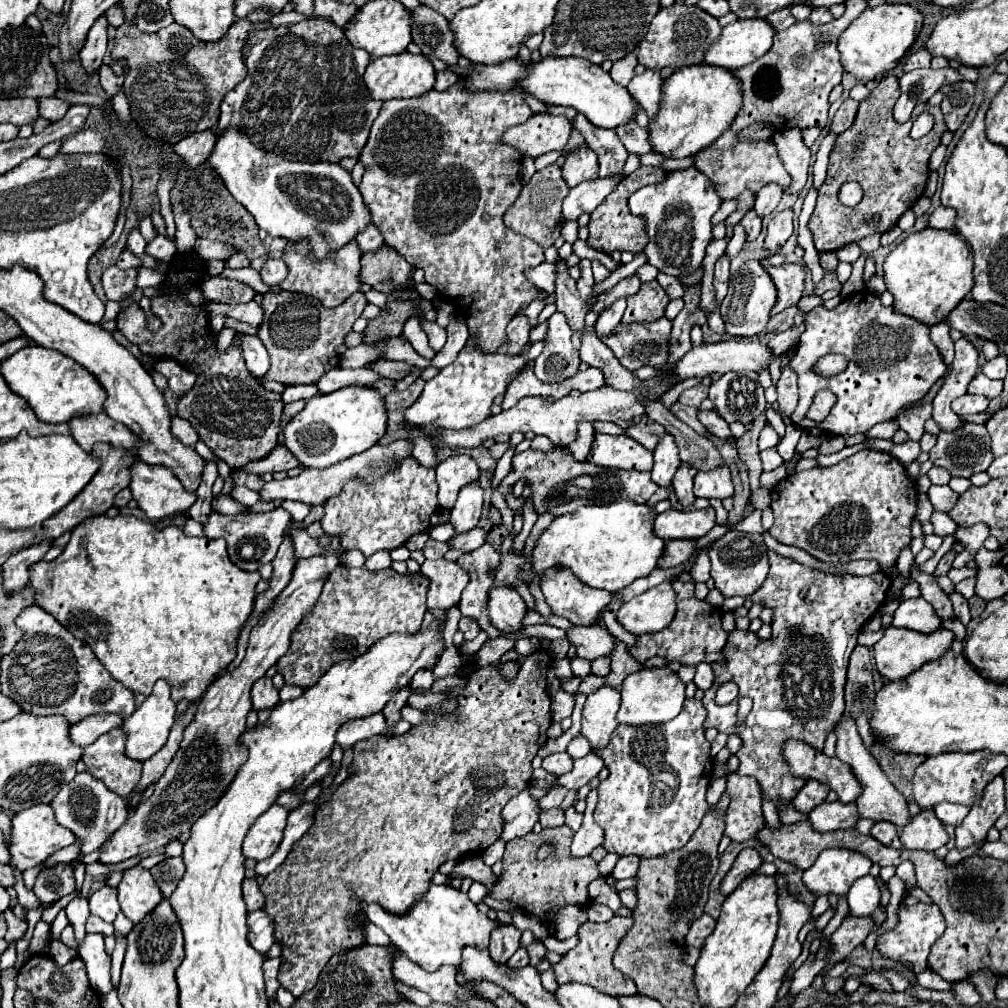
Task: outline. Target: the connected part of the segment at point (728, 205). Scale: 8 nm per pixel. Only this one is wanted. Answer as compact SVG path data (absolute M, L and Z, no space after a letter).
M725 200L725 202L721 204L721 208L719 208L719 212L713 216L713 226L719 224L721 220L725 220L725 218L727 218L731 212L735 212L735 210L737 210L737 200L729 200L729 202Z

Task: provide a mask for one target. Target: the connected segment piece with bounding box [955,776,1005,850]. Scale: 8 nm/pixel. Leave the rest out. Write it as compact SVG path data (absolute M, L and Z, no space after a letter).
M995 776L991 784L987 784L983 800L971 808L967 818L955 828L955 846L959 850L985 840L987 830L995 824L995 820L1005 812L1005 790L1003 776Z

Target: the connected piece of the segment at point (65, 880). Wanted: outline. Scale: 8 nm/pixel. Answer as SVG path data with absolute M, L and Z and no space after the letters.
M61 862L53 868L41 870L33 886L33 892L41 902L57 902L59 898L75 892L75 878L71 864Z

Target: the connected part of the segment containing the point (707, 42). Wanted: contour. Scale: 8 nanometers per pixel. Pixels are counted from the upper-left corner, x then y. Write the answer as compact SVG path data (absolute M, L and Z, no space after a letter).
M673 4L669 8L661 8L661 12L651 20L647 36L639 44L639 64L649 70L661 70L665 66L681 68L691 64L701 64L705 50L719 38L721 26L717 18L699 10L697 6Z

